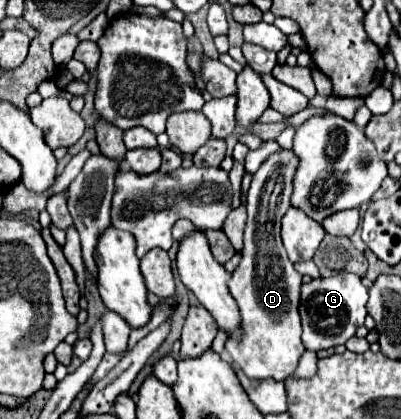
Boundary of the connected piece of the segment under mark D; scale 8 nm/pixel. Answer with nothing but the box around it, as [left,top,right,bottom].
[225,149,305,381]

